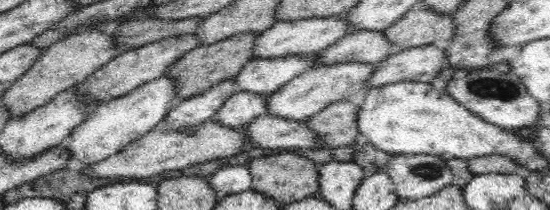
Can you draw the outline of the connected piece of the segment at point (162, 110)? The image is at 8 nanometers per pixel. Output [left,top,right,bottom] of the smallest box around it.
[65,75,177,167]

